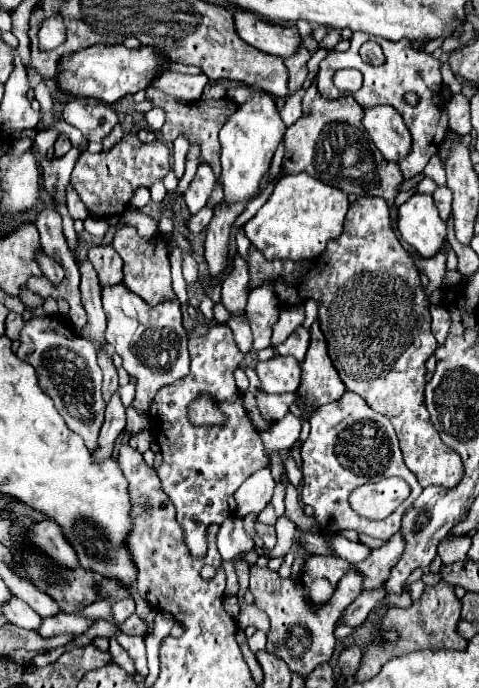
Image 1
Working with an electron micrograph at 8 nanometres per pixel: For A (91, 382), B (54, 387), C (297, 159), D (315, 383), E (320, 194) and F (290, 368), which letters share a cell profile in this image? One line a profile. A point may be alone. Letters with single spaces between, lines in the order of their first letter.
A B
C
D
E
F

